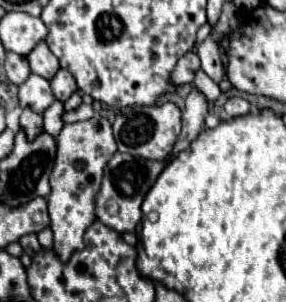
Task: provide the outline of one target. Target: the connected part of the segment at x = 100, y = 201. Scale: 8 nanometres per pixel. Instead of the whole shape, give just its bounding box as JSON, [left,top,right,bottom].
[95,152,169,234]

